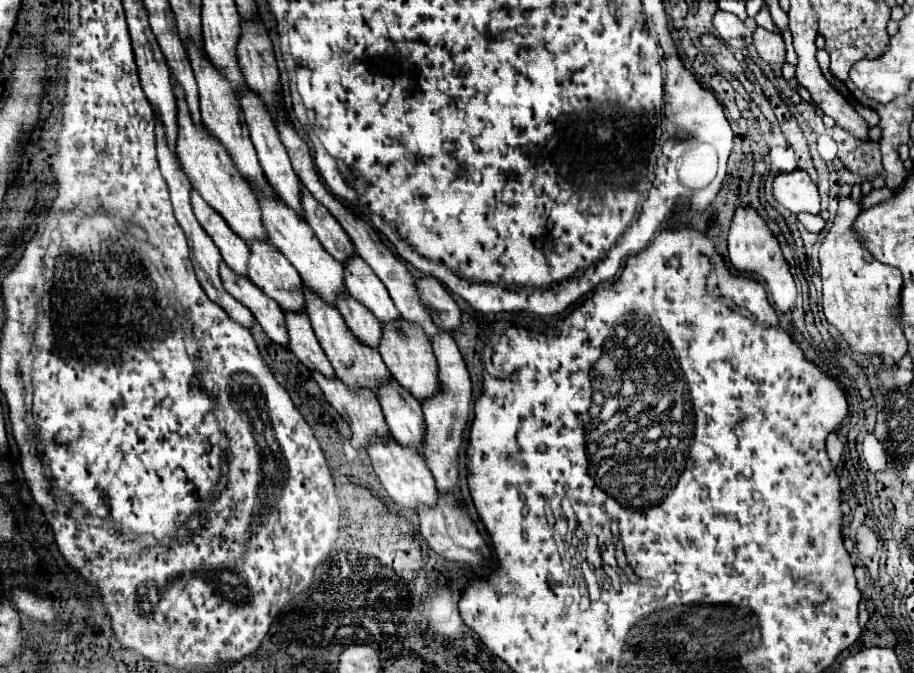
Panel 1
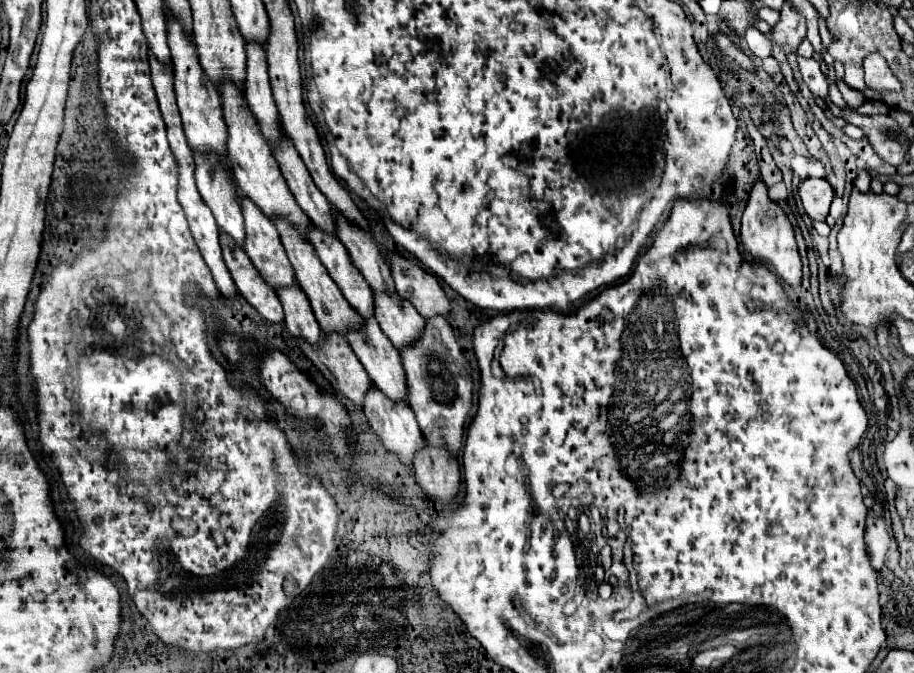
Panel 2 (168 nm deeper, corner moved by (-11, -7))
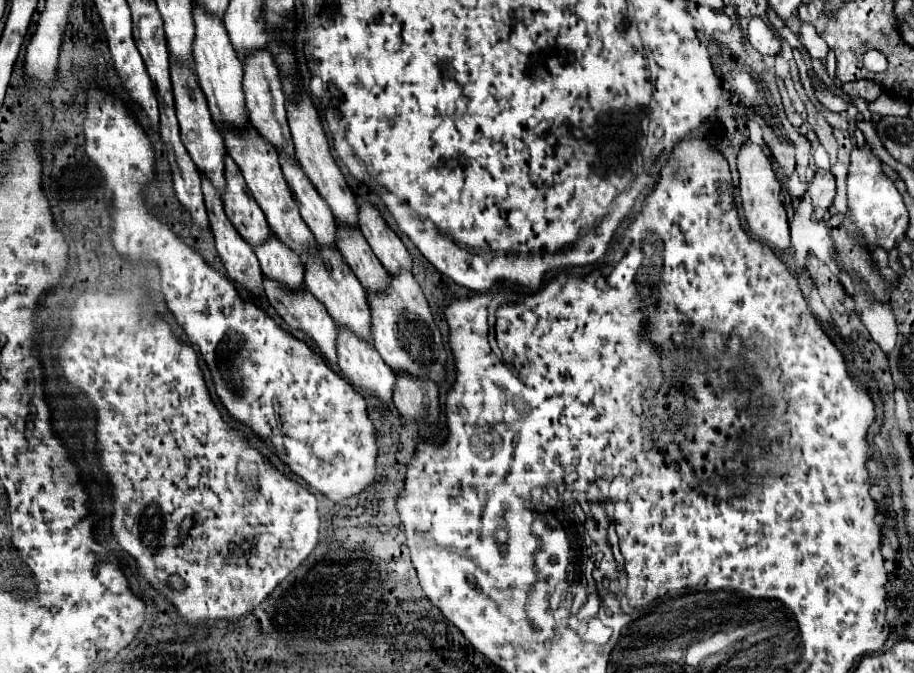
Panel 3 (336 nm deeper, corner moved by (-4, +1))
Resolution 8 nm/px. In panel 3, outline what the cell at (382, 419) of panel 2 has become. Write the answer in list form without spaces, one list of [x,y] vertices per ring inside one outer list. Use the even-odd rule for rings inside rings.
[[[339,329],[339,369],[343,377],[357,389],[371,389],[381,401],[389,403],[395,387],[395,373],[391,367],[379,357],[373,345],[367,341],[359,341],[355,333],[347,333],[347,329]]]

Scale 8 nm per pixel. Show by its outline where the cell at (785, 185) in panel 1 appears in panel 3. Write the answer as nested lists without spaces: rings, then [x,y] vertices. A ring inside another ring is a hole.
[[[817,171],[809,189],[807,189],[807,195],[811,199],[811,203],[819,209],[829,209],[829,205],[833,203],[835,199],[835,193],[837,193],[837,187],[835,187],[835,177],[831,171]]]

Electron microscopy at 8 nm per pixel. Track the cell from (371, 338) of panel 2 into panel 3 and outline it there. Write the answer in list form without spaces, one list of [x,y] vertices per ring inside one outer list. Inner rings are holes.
[[[319,249],[311,261],[305,265],[305,279],[303,283],[307,289],[327,307],[329,315],[339,325],[347,325],[357,333],[357,337],[371,341],[371,315],[367,307],[367,293],[363,293],[363,285],[359,285],[359,279],[355,273],[351,273],[351,267],[343,261],[341,253],[331,253],[331,249]]]

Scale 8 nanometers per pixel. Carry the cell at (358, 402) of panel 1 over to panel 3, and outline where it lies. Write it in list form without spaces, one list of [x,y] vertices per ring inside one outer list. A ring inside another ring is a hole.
[[[263,277],[263,287],[265,287],[265,295],[271,307],[275,307],[275,311],[283,317],[283,321],[293,329],[301,329],[303,333],[307,333],[307,337],[315,343],[319,353],[329,361],[329,365],[337,367],[337,349],[335,349],[335,337],[337,337],[335,327],[337,325],[327,313],[325,305],[319,303],[315,295],[311,295],[307,289],[303,293],[287,293],[287,289],[279,289],[279,285],[275,285],[275,281],[267,281],[267,277]]]

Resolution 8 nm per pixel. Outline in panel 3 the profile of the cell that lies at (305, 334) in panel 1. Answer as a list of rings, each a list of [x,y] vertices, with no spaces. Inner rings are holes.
[[[271,235],[267,245],[259,245],[259,249],[255,249],[255,255],[267,277],[283,281],[293,291],[303,289],[303,261],[299,261],[299,255],[291,253],[283,241],[275,241]]]

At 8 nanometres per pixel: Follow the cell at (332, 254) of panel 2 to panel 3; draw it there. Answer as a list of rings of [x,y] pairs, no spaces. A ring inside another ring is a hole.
[[[279,161],[283,175],[289,183],[289,189],[299,205],[303,221],[313,231],[315,239],[321,245],[335,245],[335,217],[331,217],[331,209],[327,209],[323,197],[315,193],[315,185],[303,177],[303,169],[299,169],[299,163],[287,165],[287,161]]]

